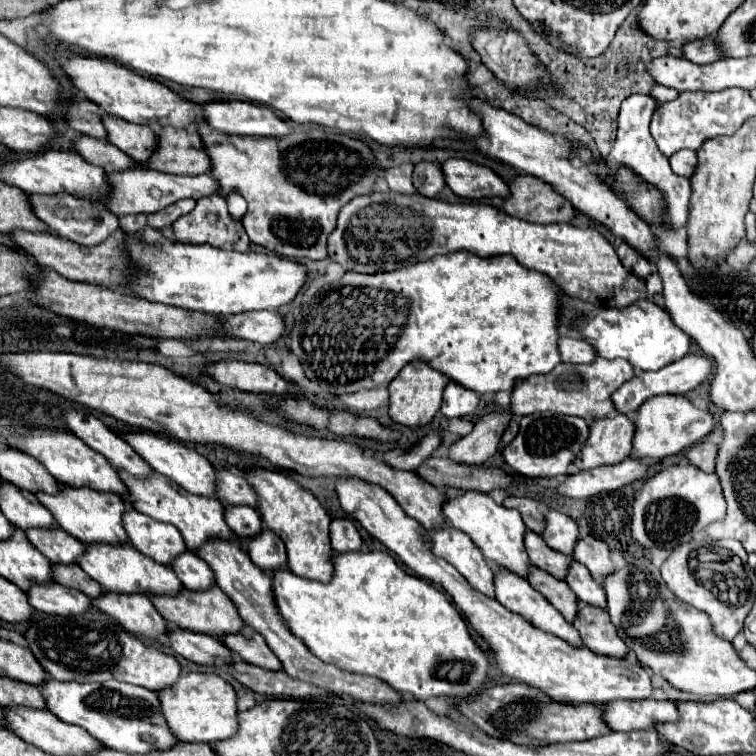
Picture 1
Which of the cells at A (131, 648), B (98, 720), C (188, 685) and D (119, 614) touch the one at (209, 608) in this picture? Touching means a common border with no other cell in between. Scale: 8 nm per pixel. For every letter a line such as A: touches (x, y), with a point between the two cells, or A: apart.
A: apart
B: apart
C: apart
D: touches (156, 610)

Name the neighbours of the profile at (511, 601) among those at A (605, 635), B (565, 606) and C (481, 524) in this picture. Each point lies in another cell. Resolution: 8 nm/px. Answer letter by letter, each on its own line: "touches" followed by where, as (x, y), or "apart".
A: touches (578, 632)
B: touches (548, 601)
C: touches (509, 571)

